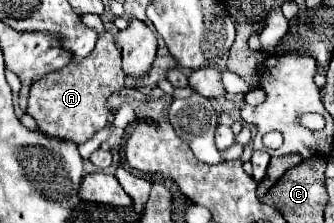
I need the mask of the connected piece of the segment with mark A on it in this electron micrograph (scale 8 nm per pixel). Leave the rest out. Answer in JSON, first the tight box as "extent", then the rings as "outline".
{"extent":[27,31,125,143],"outline":[[[105,31],[99,35],[93,53],[81,65],[69,63],[67,67],[51,71],[33,81],[27,113],[37,121],[39,129],[45,135],[85,143],[107,125],[111,113],[107,107],[107,97],[113,91],[119,91],[123,87],[123,81],[125,73],[121,69],[121,53],[115,45],[113,35]]]}

